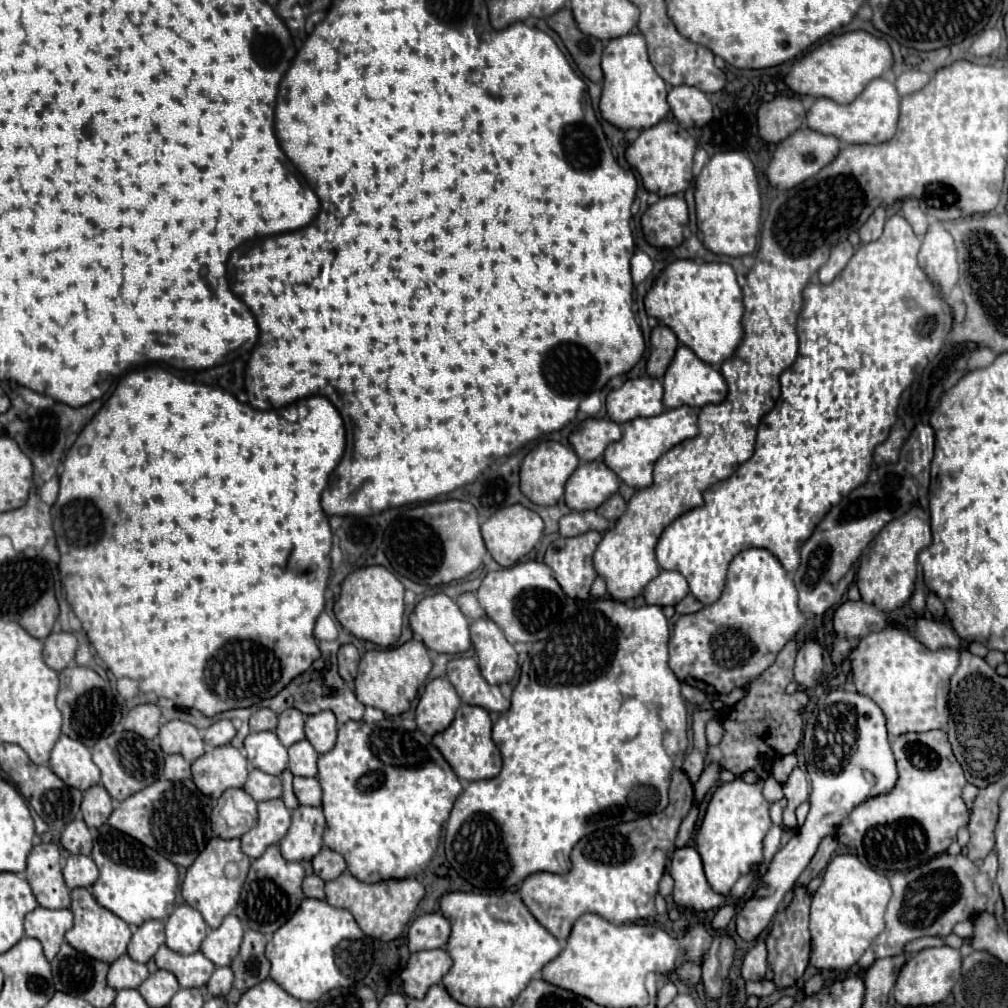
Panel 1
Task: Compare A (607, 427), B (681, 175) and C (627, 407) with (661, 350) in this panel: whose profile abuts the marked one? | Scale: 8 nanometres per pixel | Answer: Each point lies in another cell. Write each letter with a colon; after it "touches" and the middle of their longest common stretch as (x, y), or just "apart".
A: apart
B: apart
C: touches (653, 377)

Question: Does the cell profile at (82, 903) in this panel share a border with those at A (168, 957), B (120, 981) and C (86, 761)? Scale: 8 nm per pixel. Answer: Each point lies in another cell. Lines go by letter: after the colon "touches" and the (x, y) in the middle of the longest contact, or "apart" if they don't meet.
A: apart
B: touches (117, 958)
C: apart

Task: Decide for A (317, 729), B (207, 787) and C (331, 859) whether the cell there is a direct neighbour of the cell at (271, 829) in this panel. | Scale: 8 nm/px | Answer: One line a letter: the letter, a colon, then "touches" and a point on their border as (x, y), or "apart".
A: apart
B: apart
C: apart

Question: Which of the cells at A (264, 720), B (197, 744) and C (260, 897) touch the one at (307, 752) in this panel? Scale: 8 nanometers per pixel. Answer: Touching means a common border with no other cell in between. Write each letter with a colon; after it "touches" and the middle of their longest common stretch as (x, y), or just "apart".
A: apart
B: apart
C: apart

